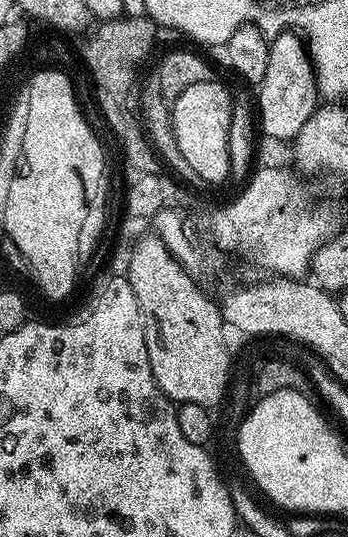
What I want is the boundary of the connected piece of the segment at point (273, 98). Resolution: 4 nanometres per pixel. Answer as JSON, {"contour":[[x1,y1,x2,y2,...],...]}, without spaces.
{"contour":[[284,30,269,42,269,64,265,67,265,80,257,83,257,122,271,138,290,143,305,128,305,120,313,116,320,105,319,81,315,79,315,65,307,52,304,39,296,31]]}

